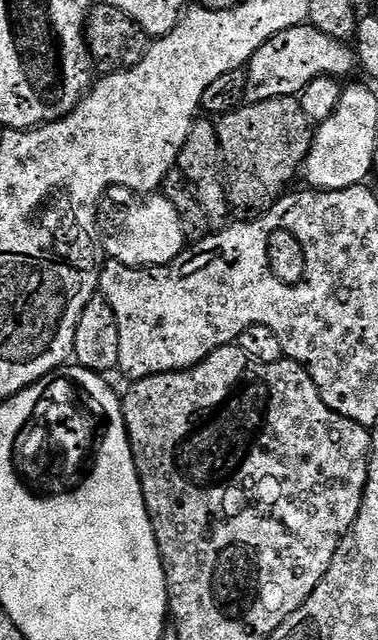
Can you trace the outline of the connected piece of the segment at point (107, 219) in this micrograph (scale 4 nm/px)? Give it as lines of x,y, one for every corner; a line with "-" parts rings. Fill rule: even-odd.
152,194
141,200
144,200
141,204
130,205
125,216
120,216
119,210
112,204
105,203
99,209
103,255
108,260
117,260
131,268
153,268
159,264
168,264
176,260
186,247
178,210
174,210
174,202
162,194

